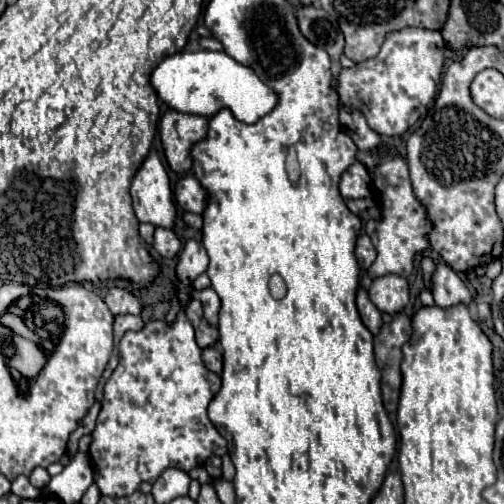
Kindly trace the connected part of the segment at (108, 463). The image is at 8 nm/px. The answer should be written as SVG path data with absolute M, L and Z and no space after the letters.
M179 312L175 324L171 326L165 320L155 320L145 324L139 332L127 332L119 344L119 350L121 362L105 386L105 398L101 402L89 452L95 470L95 484L103 496L129 496L143 480L155 482L167 468L189 472L191 468L201 466L209 456L227 454L227 440L217 432L215 424L207 416L207 406L219 392L221 378L205 368L201 348L195 342L195 332L185 312Z

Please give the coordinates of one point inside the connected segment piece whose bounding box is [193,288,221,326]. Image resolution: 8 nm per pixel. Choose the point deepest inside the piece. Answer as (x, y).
(211, 303)

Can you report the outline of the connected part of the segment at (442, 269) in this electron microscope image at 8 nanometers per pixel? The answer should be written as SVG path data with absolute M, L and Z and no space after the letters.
M437 264L431 292L439 308L451 308L453 304L469 306L473 302L473 296L467 290L465 282L447 264Z

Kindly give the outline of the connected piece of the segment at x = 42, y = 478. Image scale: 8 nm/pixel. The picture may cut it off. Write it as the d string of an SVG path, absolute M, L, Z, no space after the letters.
M35 468L33 472L31 472L31 476L29 476L29 480L31 480L31 484L35 486L35 488L39 488L39 490L43 490L47 484L49 484L49 480L51 480L51 476L47 474L47 470L45 468Z

